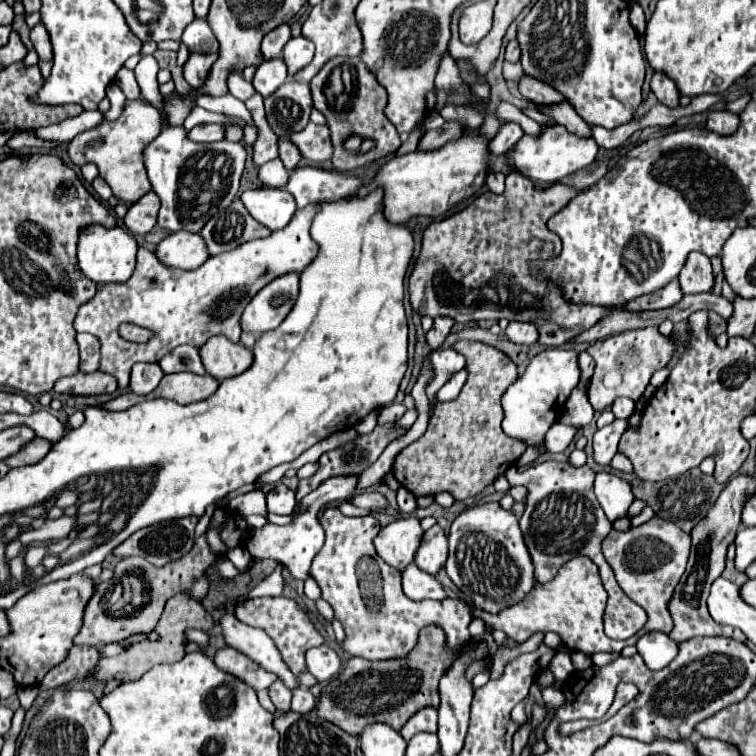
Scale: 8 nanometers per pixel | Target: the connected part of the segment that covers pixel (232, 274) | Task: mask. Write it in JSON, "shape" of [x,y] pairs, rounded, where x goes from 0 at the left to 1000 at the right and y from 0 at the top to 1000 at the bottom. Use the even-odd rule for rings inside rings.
{"shape":[[[418,271],[392,276],[392,287],[386,287],[386,292],[376,303],[362,306],[360,311],[354,311],[349,316],[333,316],[328,321],[320,321],[317,327],[312,327],[307,332],[280,337],[267,353],[262,353],[257,358],[222,353],[217,348],[212,348],[212,343],[206,340],[204,332],[185,327],[177,364],[167,374],[135,377],[130,382],[130,388],[103,409],[103,417],[98,422],[98,433],[101,433],[103,440],[108,440],[108,438],[122,440],[124,446],[132,448],[132,456],[135,456],[132,491],[151,496],[153,504],[156,504],[156,515],[167,517],[169,509],[172,509],[172,491],[175,491],[177,480],[185,480],[185,478],[209,480],[230,459],[243,456],[243,454],[257,456],[257,459],[267,459],[280,443],[299,443],[304,451],[312,454],[317,448],[317,440],[320,440],[317,419],[320,419],[323,406],[331,401],[331,396],[349,377],[354,377],[360,369],[365,369],[376,361],[384,361],[384,358],[397,361],[399,356],[405,356],[418,343],[421,321],[413,319],[413,313],[410,313],[410,295],[413,295],[415,282],[418,282]],[[167,425],[204,438],[204,446],[196,454],[172,454],[172,451],[161,448],[156,443],[156,430],[167,427]]]}

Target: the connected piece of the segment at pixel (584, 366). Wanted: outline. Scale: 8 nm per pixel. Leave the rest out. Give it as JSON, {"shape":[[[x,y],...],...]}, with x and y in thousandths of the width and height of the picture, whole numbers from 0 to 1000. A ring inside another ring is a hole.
{"shape":[[[770,464],[770,467],[765,470],[765,485],[767,485],[767,507],[765,507],[765,509],[772,509],[772,507],[778,507],[780,499],[783,499],[786,475],[783,475],[775,464]]]}

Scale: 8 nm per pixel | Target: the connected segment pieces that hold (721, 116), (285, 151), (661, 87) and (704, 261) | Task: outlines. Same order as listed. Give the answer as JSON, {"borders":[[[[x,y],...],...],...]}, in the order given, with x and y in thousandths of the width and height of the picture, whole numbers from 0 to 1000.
{"borders":[[[[939,147],[934,168],[950,179],[971,179],[979,168],[979,155],[966,147]]],[[[370,184],[370,210],[376,213],[378,224],[386,226],[394,221],[394,216],[399,213],[399,202],[394,200],[394,194],[389,189],[384,189],[381,184]]],[[[865,97],[862,120],[870,128],[870,134],[878,136],[881,142],[897,142],[899,123],[894,118],[894,110],[889,104],[884,104],[878,97]]],[[[913,335],[897,369],[899,369],[899,382],[905,390],[939,385],[944,377],[939,343],[929,335]]]]}

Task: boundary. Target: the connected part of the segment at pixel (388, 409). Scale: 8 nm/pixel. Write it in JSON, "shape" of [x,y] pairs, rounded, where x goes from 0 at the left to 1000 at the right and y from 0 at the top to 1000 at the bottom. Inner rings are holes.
{"shape":[[[516,533],[511,538],[505,538],[500,544],[500,562],[508,562],[508,560],[521,560],[526,557],[532,549],[537,546],[537,538],[532,533]]]}

